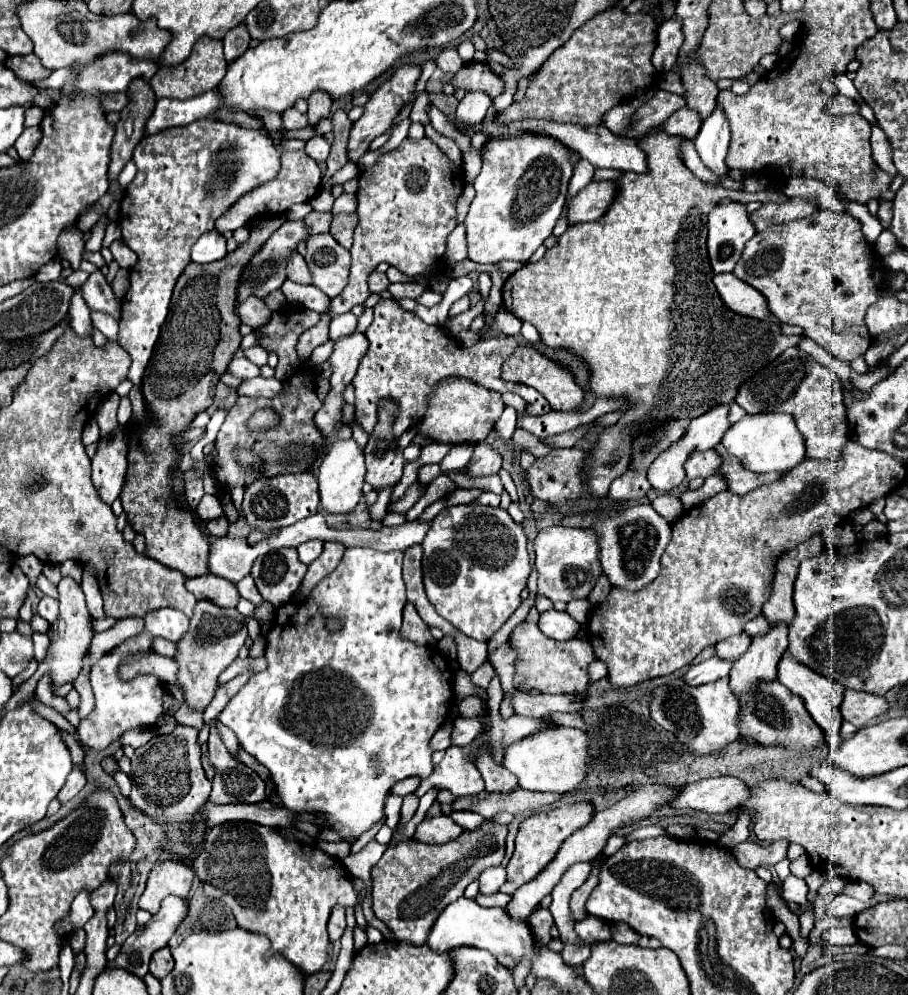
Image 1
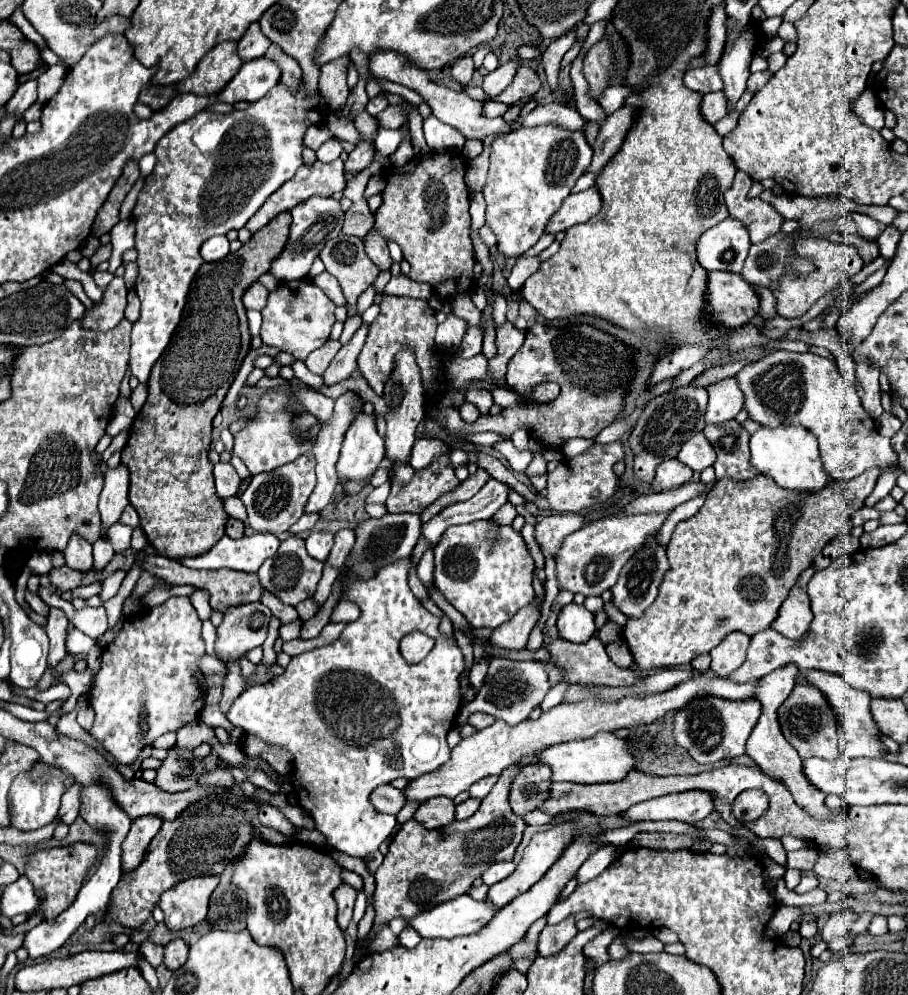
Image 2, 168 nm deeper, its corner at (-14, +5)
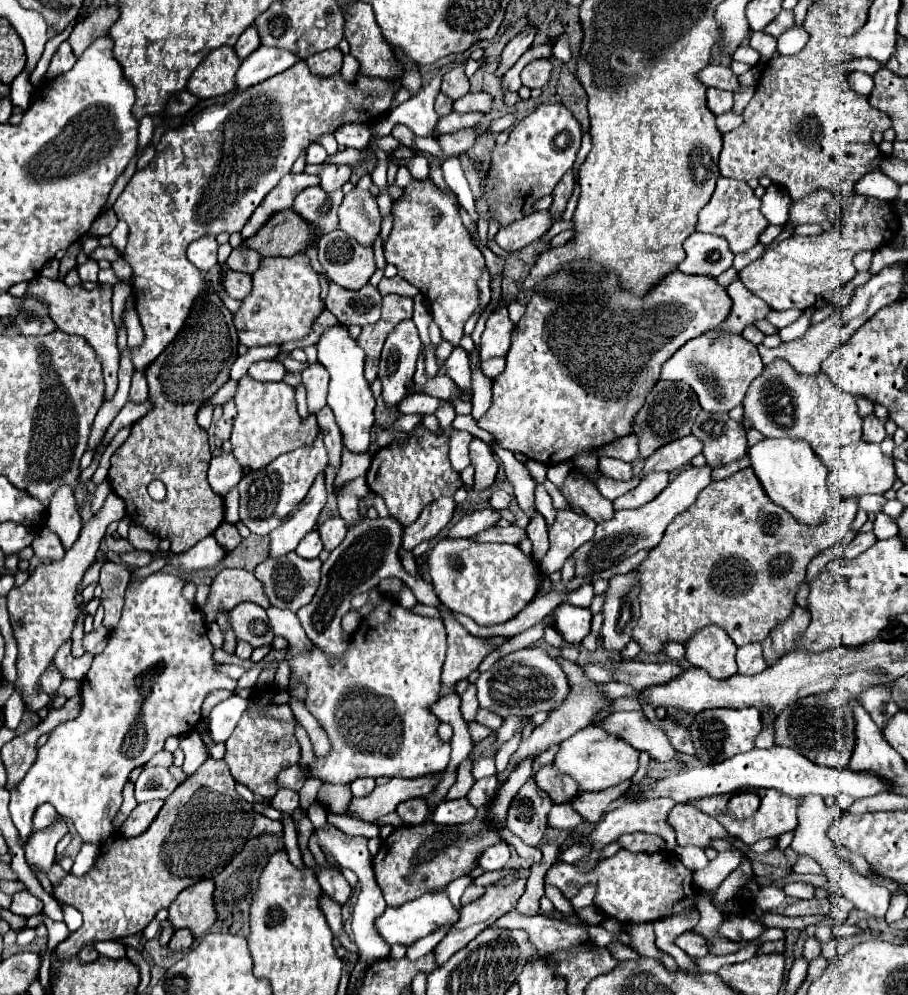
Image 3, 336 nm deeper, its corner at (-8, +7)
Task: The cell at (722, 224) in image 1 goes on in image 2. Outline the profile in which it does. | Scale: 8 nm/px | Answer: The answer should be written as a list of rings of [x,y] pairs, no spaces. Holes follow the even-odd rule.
[[[726,218],[714,228],[706,230],[696,242],[698,262],[708,272],[710,270],[728,270],[740,274],[750,248],[748,230],[742,222]]]

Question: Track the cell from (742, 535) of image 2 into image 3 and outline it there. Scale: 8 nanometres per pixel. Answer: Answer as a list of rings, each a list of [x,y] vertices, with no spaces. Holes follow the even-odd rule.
[[[752,468],[738,470],[720,482],[710,482],[710,488],[700,492],[698,500],[668,524],[662,542],[652,548],[648,558],[638,566],[642,616],[632,632],[632,642],[638,642],[644,654],[654,656],[664,652],[668,642],[686,644],[690,636],[714,624],[724,628],[736,646],[762,642],[776,624],[788,618],[796,604],[794,598],[798,584],[806,576],[808,562],[818,552],[834,546],[850,530],[856,512],[858,496],[840,498],[836,514],[832,514],[826,524],[808,526],[766,498],[766,492]]]

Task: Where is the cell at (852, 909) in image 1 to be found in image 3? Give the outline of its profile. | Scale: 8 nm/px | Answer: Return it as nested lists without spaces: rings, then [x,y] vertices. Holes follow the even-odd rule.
[[[812,936],[812,938],[808,938],[806,940],[806,944],[804,944],[804,958],[808,958],[808,960],[812,960],[812,958],[816,958],[818,954],[820,954],[820,940],[816,938],[816,936]]]

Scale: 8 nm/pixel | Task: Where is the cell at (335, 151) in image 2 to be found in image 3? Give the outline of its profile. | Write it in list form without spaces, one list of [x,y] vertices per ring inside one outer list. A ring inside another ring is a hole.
[[[310,144],[308,152],[306,152],[306,162],[308,164],[322,164],[326,160],[326,150],[320,144]]]

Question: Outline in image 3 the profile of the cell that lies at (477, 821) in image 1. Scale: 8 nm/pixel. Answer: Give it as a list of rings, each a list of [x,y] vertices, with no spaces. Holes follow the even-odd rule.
[[[466,798],[460,800],[444,800],[434,810],[434,822],[438,824],[462,824],[474,818],[476,808],[470,806]]]

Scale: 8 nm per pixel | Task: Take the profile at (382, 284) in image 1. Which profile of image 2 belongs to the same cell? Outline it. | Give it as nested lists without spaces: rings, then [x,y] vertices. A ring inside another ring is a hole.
[[[370,228],[368,234],[362,238],[362,242],[364,242],[364,248],[366,248],[368,258],[370,258],[380,270],[390,270],[392,258],[390,258],[390,254],[388,254],[386,240],[380,236],[380,232],[378,232],[376,228]]]

